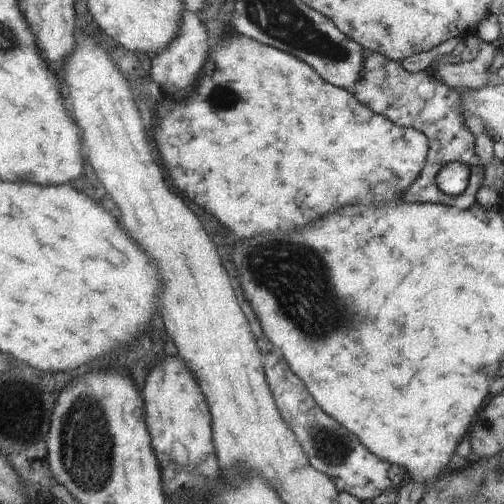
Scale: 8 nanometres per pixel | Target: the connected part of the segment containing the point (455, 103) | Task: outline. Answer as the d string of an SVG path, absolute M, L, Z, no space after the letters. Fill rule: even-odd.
M363 50L363 76L357 84L353 84L353 88L349 88L349 92L357 100L361 100L369 110L385 116L393 124L423 132L429 144L425 166L419 172L419 176L413 180L409 190L405 190L405 194L401 196L403 202L421 202L421 204L433 202L459 210L471 208L477 202L477 192L483 186L485 168L475 156L475 134L471 134L463 122L457 90L451 90L443 82L435 80L429 70L411 74L403 70L399 62L393 62L387 56L381 56L373 50ZM453 162L465 164L469 168L469 186L459 196L445 196L441 190L437 190L435 176L443 164L453 164Z

